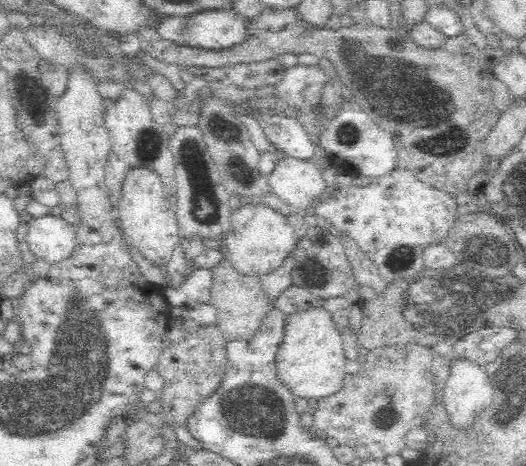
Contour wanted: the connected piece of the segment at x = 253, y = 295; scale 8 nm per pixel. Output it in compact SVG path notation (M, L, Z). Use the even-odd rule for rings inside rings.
M229 260L215 265L213 278L215 278L215 284L211 288L209 304L213 304L217 308L215 327L219 328L218 332L221 333L222 340L227 343L247 342L245 345L248 345L255 338L255 332L259 330L261 320L274 309L261 286L260 279L257 276L251 276L251 278L239 276L239 273L235 272L233 266L229 264ZM243 332L249 332L249 334L243 334Z

